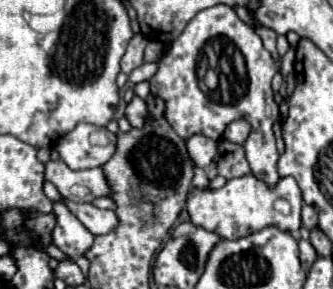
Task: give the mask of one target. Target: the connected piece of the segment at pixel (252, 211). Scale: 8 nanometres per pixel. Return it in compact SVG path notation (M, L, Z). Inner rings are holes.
M248 174L248 176L228 180L220 190L194 190L188 196L190 220L210 232L216 232L220 238L228 238L228 240L244 238L266 226L278 226L284 228L286 232L294 232L300 228L300 208L302 208L300 188L292 178L282 178L280 184L268 188L264 182ZM278 198L290 202L292 206L290 214L280 214L274 210L274 202Z

